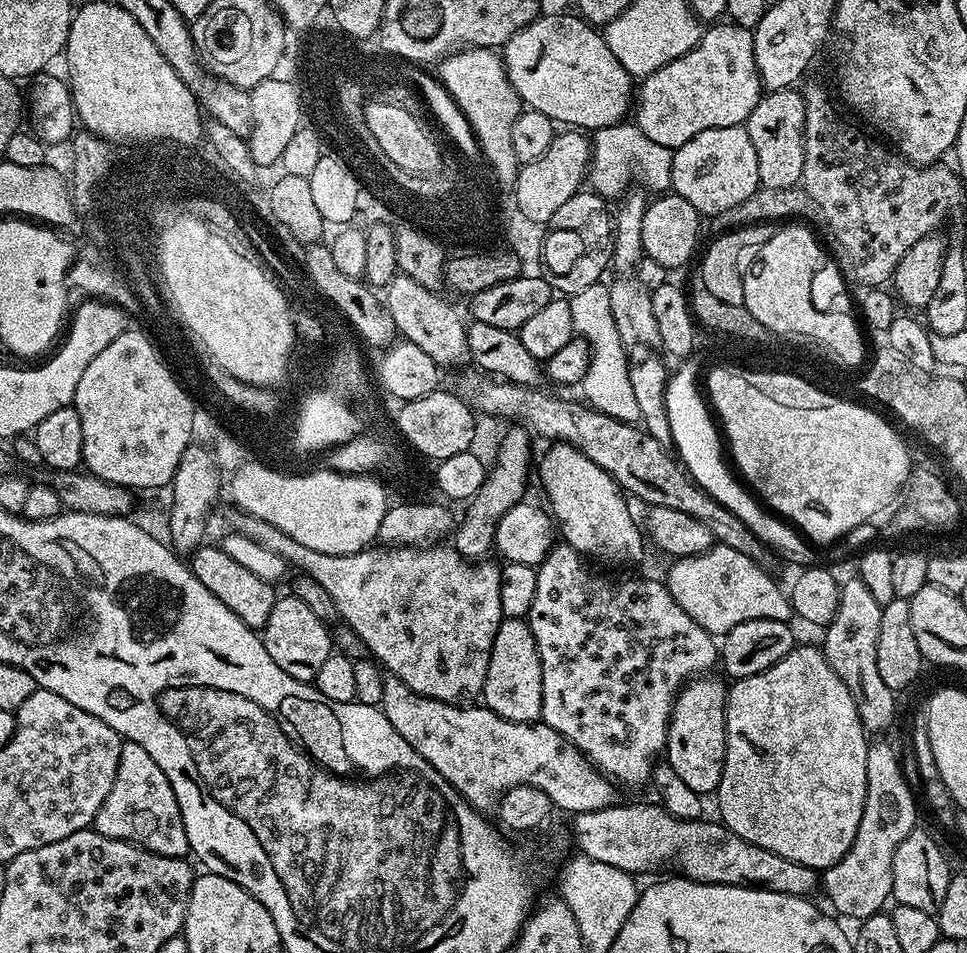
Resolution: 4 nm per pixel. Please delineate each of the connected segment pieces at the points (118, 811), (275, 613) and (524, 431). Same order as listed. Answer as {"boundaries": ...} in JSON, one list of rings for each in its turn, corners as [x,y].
{"boundaries":[[[[133,740],[122,743],[118,774],[114,774],[114,786],[98,810],[94,828],[106,838],[128,840],[154,854],[184,858],[190,852],[178,798],[174,798],[174,790],[166,774],[162,774],[162,766],[158,766],[158,762]]],[[[285,594],[277,599],[274,610],[270,610],[270,618],[262,629],[262,639],[270,658],[274,658],[274,662],[278,662],[278,666],[282,666],[290,678],[312,682],[315,681],[322,662],[326,662],[326,658],[334,651],[334,636],[328,632],[331,632],[329,625],[323,624],[318,614],[306,606],[306,602]]],[[[512,426],[500,440],[500,449],[496,452],[496,461],[490,464],[484,477],[484,485],[479,494],[473,496],[464,512],[464,521],[455,527],[454,547],[465,560],[480,562],[494,548],[496,539],[496,523],[510,510],[510,506],[521,503],[525,499],[524,491],[528,488],[528,467],[532,464],[532,440],[529,429],[523,426]]]]}

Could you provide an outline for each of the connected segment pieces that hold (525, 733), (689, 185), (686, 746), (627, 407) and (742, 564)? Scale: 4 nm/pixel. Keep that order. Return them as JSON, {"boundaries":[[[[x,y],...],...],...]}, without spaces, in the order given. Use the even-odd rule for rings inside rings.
{"boundaries":[[[[388,674],[384,677],[382,686],[382,702],[380,711],[386,714],[390,726],[462,794],[462,798],[471,808],[477,808],[479,812],[488,814],[499,805],[505,792],[514,786],[525,784],[542,790],[550,798],[550,802],[557,809],[565,808],[568,814],[577,812],[589,812],[590,810],[602,810],[610,808],[617,803],[617,785],[609,780],[604,773],[592,765],[579,750],[571,744],[566,737],[558,734],[550,726],[542,722],[527,724],[526,722],[510,722],[498,714],[494,714],[489,708],[483,706],[461,706],[459,704],[447,704],[434,698],[426,698],[410,686],[406,686],[397,676]]],[[[735,124],[702,130],[702,134],[690,138],[690,142],[672,153],[671,191],[686,198],[701,217],[731,210],[759,187],[758,154],[754,154],[754,142],[750,142],[747,127]]],[[[701,674],[688,681],[672,707],[668,723],[668,747],[666,761],[678,777],[699,794],[715,793],[720,784],[726,758],[726,702],[728,688],[712,674]]],[[[597,282],[578,290],[569,300],[570,314],[574,317],[574,333],[583,336],[590,349],[588,373],[582,385],[583,399],[610,418],[618,418],[623,424],[636,424],[640,419],[638,401],[630,386],[628,366],[630,358],[625,354],[622,338],[618,338],[618,326],[614,326],[614,314],[610,314],[608,284]]],[[[719,542],[713,543],[702,554],[697,556],[681,556],[671,561],[672,569],[668,572],[666,583],[670,594],[702,630],[706,630],[714,638],[723,638],[734,626],[742,622],[754,621],[758,618],[770,618],[771,620],[787,623],[793,617],[792,604],[789,595],[780,588],[779,584],[767,573],[768,570],[753,559],[747,558],[738,550],[730,550],[730,546]]]]}

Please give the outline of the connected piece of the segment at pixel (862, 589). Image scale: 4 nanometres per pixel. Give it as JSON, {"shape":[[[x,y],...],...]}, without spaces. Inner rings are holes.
{"shape":[[[852,576],[841,583],[839,606],[835,617],[826,627],[822,647],[824,656],[838,674],[858,706],[858,712],[865,731],[878,734],[894,720],[896,694],[879,677],[877,648],[879,623],[883,605],[874,599],[874,594],[858,576]]]}

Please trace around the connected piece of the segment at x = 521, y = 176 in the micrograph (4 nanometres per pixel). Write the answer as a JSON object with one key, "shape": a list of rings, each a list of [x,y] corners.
{"shape":[[[569,131],[569,136],[557,135],[550,142],[546,154],[542,158],[534,158],[534,162],[520,164],[516,173],[514,193],[518,209],[533,222],[547,225],[559,210],[576,192],[581,191],[583,182],[590,172],[592,162],[592,141],[583,131]]]}

